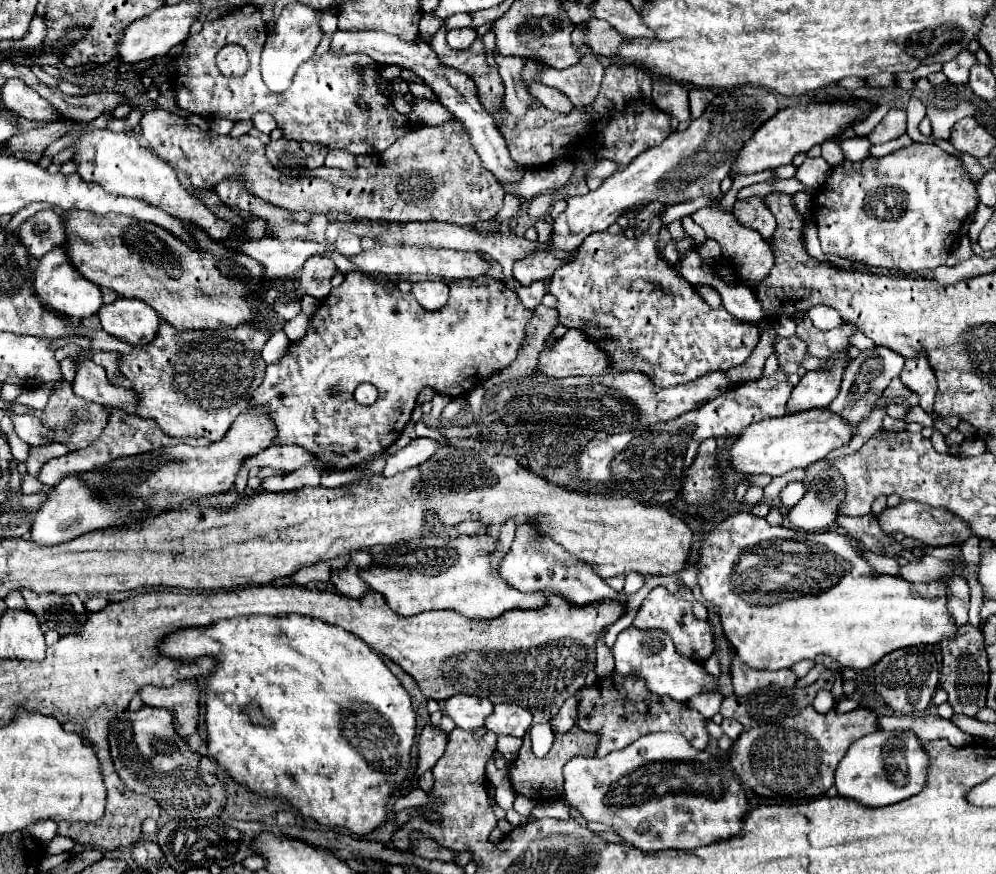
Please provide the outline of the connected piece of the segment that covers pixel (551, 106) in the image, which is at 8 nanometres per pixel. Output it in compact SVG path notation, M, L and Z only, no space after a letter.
M537 81L531 83L529 89L531 89L533 97L539 99L539 103L543 103L549 111L553 111L553 113L557 113L557 115L569 115L569 113L573 111L573 103L571 103L569 97L563 95L561 91L551 89L551 87L547 87L547 85L543 85L543 83L537 83Z

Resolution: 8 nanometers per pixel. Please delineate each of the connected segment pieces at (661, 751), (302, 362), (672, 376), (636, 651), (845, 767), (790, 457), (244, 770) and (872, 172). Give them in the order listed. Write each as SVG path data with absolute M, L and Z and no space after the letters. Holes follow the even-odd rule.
M651 733L651 735L643 735L641 739L637 739L635 743L631 743L629 747L621 749L621 751L613 751L609 753L607 757L573 757L565 767L563 767L563 777L565 777L565 785L563 785L563 801L575 809L581 817L585 817L587 821L591 823L603 823L607 825L609 829L613 829L615 835L621 837L623 843L627 845L633 845L637 849L643 849L643 851L663 851L663 849L695 849L695 847L701 847L701 845L707 845L707 843L713 843L713 841L721 841L721 839L727 839L727 837L733 837L735 833L739 833L741 829L741 819L743 815L747 813L747 795L745 795L745 789L743 785L739 783L739 779L735 777L733 769L729 767L729 761L727 761L727 755L711 755L707 751L697 751L689 745L689 741L679 735L679 733Z
M347 273L345 281L335 287L313 313L307 335L293 341L279 361L267 365L261 387L253 391L251 407L259 407L259 403L271 407L271 419L275 419L279 427L279 439L271 445L299 445L325 463L329 471L351 469L373 461L397 441L411 419L419 391L427 383L441 395L459 397L479 387L495 371L513 363L523 341L525 323L531 315L533 311L525 309L509 287L491 277L453 283L449 303L441 311L425 311L413 295L401 293L397 285L387 287L369 275ZM361 383L371 383L379 389L379 399L369 407L353 399L353 391Z
M655 215L649 229L639 237L629 237L617 223L605 233L589 235L575 259L557 269L549 281L549 293L557 297L555 309L559 313L559 325L567 329L581 329L587 339L595 339L595 343L607 351L611 371L637 371L647 375L659 387L687 383L711 371L729 371L743 365L759 343L759 325L735 319L725 307L709 307L695 287L661 257L657 245L661 229L663 221Z
M627 627L619 633L615 645L613 645L613 657L615 657L615 671L623 677L639 677L645 679L647 689L655 695L667 695L675 701L687 701L693 695L699 695L701 691L713 691L717 687L717 681L695 661L687 659L685 655L679 655L675 651L673 639L663 631L643 631L637 627Z
M875 731L859 739L839 761L835 787L841 797L853 799L865 807L885 807L917 795L925 785L927 755L913 731Z
M827 407L801 411L779 419L765 419L761 423L749 425L739 435L729 451L729 459L733 469L745 475L785 475L791 469L807 467L815 461L821 461L833 449L845 447L853 439L855 429L857 425L849 425L847 419L839 419L839 415L835 415Z
M283 615L283 617L235 617L235 619L219 619L209 627L187 627L165 635L157 643L157 651L165 657L177 661L195 661L199 657L215 659L215 669L207 677L207 695L219 703L205 703L205 729L207 729L207 749L209 755L225 769L237 783L249 787L251 791L265 797L281 797L295 805L305 817L315 819L325 827L347 827L355 835L367 835L375 827L379 827L389 815L385 813L389 789L401 789L403 783L411 781L411 747L415 743L415 711L411 707L409 693L401 687L399 679L387 669L383 659L367 645L363 639L343 631L339 627L331 627L321 619L311 619L303 615Z
M913 143L905 149L899 149L895 153L889 153L881 159L873 159L873 157L867 157L863 161L843 161L841 165L837 165L831 173L831 177L823 183L823 187L819 187L813 195L813 213L815 213L815 223L817 223L817 229L819 229L819 241L821 241L821 249L823 253L827 255L839 255L839 257L845 257L845 259L851 259L851 261L859 261L859 263L865 263L865 265L871 265L871 267L885 267L885 269L901 269L905 273L911 273L911 271L925 271L925 269L935 269L939 265L945 265L949 253L955 249L955 243L959 239L959 231L961 231L961 225L963 221L977 209L979 205L979 197L977 197L977 189L975 185L971 183L967 171L965 171L965 165L961 159L945 153L941 147L933 145L933 143Z

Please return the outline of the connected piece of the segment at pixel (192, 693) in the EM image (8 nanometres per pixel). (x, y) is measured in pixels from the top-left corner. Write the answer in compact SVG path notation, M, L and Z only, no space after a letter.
M181 681L169 689L147 685L139 689L143 705L171 711L175 719L175 731L183 739L197 733L199 721L199 689L195 681Z

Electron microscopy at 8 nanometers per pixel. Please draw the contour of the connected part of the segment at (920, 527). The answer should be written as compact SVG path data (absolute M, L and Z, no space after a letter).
M901 501L897 507L891 507L891 509L885 509L877 515L877 521L881 525L881 529L885 533L903 533L907 537L913 537L925 545L931 545L931 547L943 547L943 545L953 545L953 543L963 543L971 531L967 531L969 527L955 515L951 515L949 511L943 511L943 509L931 509L927 505L921 505L921 503L913 503L913 501Z

